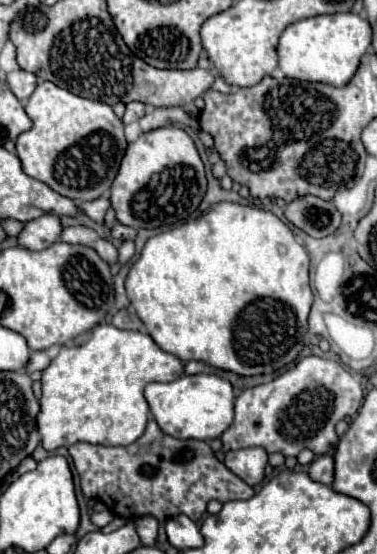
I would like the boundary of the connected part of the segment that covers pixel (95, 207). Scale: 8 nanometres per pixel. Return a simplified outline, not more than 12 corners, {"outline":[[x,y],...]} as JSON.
{"outline":[[109,196],[77,202],[77,208],[91,220],[103,222]]}

